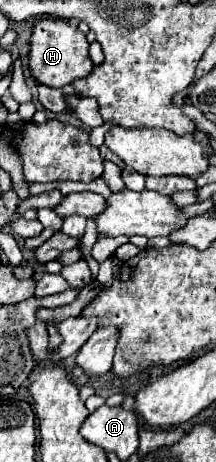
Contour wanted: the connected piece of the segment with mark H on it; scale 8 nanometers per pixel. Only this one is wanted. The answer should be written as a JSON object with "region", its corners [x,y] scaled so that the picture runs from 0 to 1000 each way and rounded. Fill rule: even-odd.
{"region":[[[190,41],[171,45],[144,76],[144,110],[134,110],[134,149],[144,167],[218,188],[301,188],[347,171],[384,171],[431,154],[431,136],[412,128],[412,89],[366,67],[356,50],[282,45],[282,41]]]}

